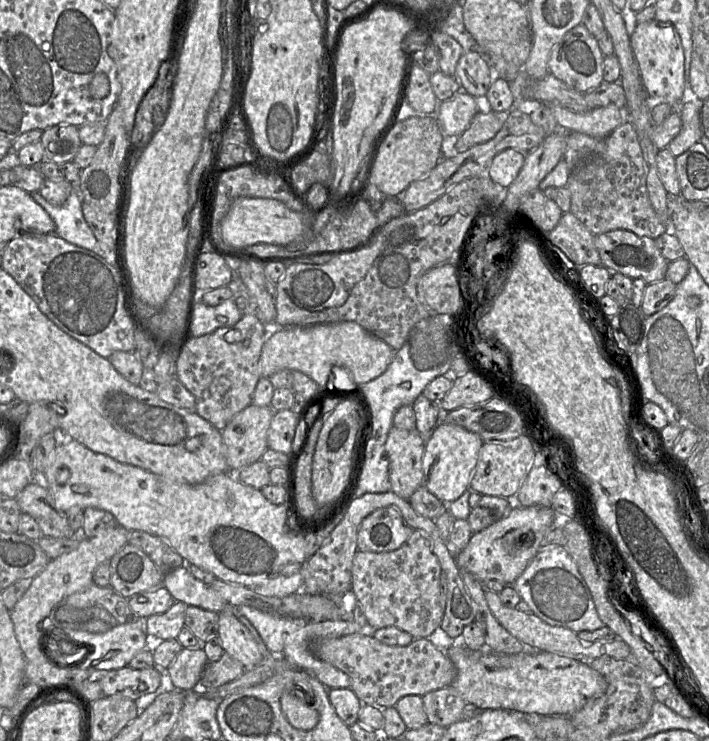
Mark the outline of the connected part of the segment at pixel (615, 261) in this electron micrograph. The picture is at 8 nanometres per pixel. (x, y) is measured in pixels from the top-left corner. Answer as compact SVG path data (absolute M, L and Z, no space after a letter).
M617 229L595 235L594 244L600 255L601 265L612 273L621 273L631 279L643 279L647 284L665 279L669 262L660 253L655 239Z

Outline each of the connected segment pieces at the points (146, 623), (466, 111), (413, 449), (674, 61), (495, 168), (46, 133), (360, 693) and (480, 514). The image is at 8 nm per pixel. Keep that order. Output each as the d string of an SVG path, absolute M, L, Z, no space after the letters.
M175 601L170 609L162 614L151 615L143 621L143 628L152 642L177 639L185 627L187 605Z
M456 92L449 99L439 103L435 117L446 137L458 137L479 113L475 98L469 93Z
M392 426L385 443L391 491L408 500L423 485L426 439L416 430Z
M655 19L637 23L630 35L630 44L651 102L679 104L685 89L684 50L680 35L672 23Z
M513 148L501 151L493 158L488 176L501 187L508 188L518 176L525 157L524 152Z
M59 124L44 130L40 142L44 160L57 163L71 162L83 144L78 127L71 124Z
M348 618L308 622L294 632L286 634L283 656L291 664L310 672L327 689L350 688L363 705L380 709L395 707L398 700L406 695L423 696L448 687L457 675L457 670L446 652L436 647L428 638L414 639L407 646L388 646L374 638L370 631L362 631L358 624Z
M482 495L477 506L471 510L467 520L473 533L476 533L505 518L516 506L513 499Z

